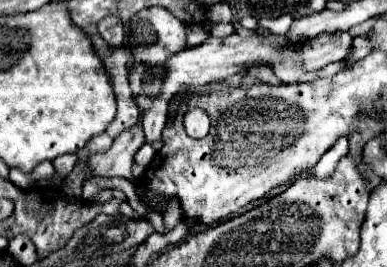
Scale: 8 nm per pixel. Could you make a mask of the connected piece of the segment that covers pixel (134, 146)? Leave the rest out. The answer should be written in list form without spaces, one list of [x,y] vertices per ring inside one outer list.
[[[142,123],[122,131],[112,147],[102,153],[94,153],[88,157],[88,179],[94,177],[126,177],[132,179],[132,163],[134,153],[144,145],[144,129]]]

